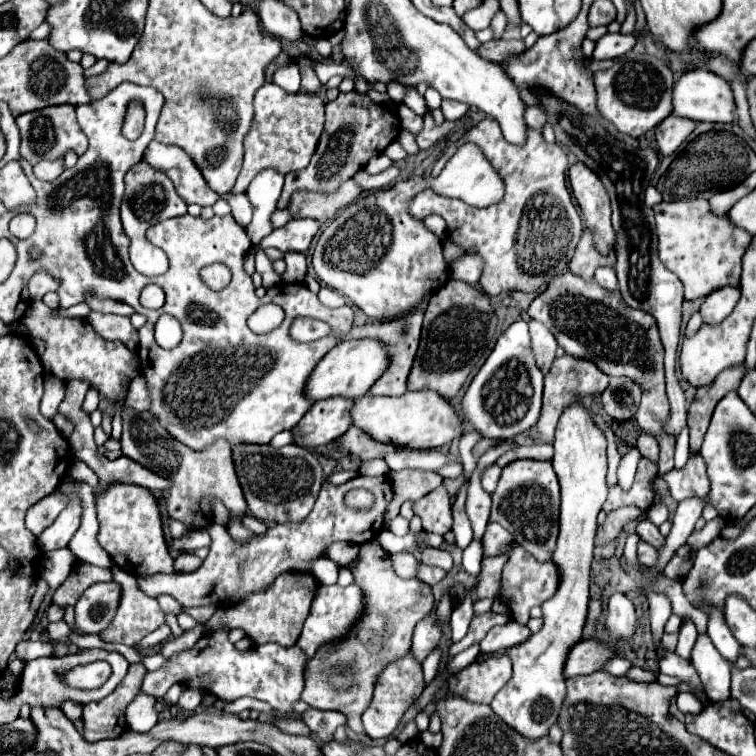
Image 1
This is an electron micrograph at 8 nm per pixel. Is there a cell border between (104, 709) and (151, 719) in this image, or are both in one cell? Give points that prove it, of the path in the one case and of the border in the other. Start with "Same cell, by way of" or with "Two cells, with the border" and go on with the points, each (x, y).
Two cells, with the border (128, 729), (127, 719), (125, 716), (127, 706), (129, 706), (129, 704), (137, 697), (137, 694), (139, 694), (140, 691), (142, 691)

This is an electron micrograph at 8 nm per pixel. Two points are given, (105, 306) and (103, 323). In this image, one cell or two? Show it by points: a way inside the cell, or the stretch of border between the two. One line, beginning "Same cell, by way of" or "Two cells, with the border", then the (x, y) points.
Two cells, with the border (91, 310), (102, 312), (105, 314), (116, 314), (119, 316), (129, 317)

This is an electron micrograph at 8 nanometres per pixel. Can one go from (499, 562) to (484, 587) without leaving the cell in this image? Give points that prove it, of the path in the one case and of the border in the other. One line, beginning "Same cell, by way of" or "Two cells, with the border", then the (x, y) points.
Same cell, by way of (485, 573)

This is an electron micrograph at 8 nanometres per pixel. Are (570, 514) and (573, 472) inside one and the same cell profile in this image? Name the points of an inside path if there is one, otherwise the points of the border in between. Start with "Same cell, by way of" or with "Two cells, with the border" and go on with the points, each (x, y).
Same cell, by way of (573, 493)

